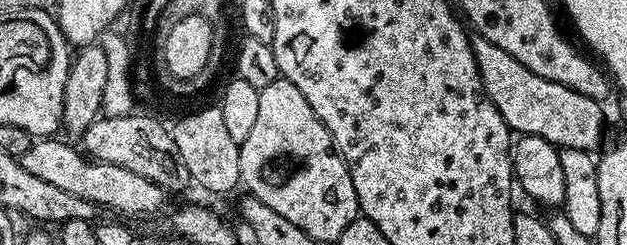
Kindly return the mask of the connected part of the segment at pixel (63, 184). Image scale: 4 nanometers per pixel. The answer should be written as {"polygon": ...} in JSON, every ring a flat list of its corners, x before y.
{"polygon":[[39,138,25,150,21,163,29,174,37,174,44,182,57,186,57,190,69,190,69,194,77,194,77,198,85,198,99,205,100,209,112,208,115,212,124,212,127,216,147,216,155,212,163,204,165,190,149,178,141,178,141,174,133,174,133,170,125,170,125,166,102,164,100,160,88,158,78,147,66,144,60,138]]}

